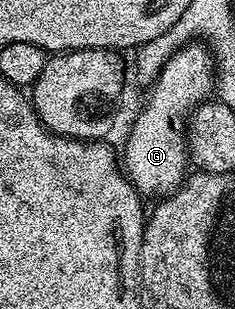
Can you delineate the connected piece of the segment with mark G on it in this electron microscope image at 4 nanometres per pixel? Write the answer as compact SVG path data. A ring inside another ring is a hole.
M203 45L181 46L166 60L162 72L147 91L144 107L137 112L128 130L124 154L122 150L122 169L141 196L149 194L152 200L159 200L179 190L184 183L190 170L186 123L197 106L213 97L215 88L214 58Z

